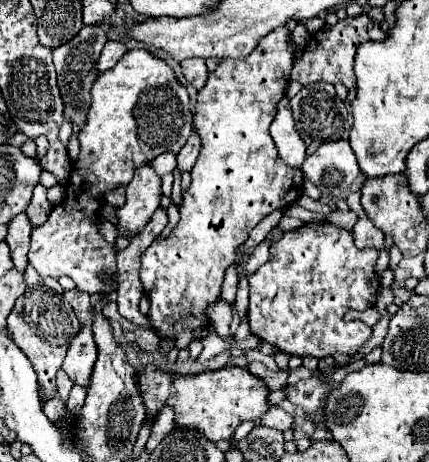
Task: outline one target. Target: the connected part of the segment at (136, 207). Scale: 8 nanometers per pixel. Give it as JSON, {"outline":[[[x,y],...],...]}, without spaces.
{"outline":[[[149,165],[135,169],[135,177],[127,185],[127,201],[123,207],[115,207],[117,235],[129,241],[137,237],[151,219],[161,201],[161,177],[153,173]]]}

